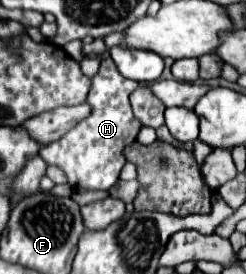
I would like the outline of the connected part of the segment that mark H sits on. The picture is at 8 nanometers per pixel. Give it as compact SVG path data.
M110 57L102 59L98 73L90 81L92 81L92 87L88 93L88 105L92 107L90 115L86 119L78 121L60 139L52 141L50 145L44 145L40 149L40 157L48 165L60 167L66 173L68 185L72 189L108 191L118 181L120 169L126 163L124 147L128 147L130 143L136 141L136 135L142 127L142 123L132 115L128 97L134 89L146 87L146 85L122 77Z

